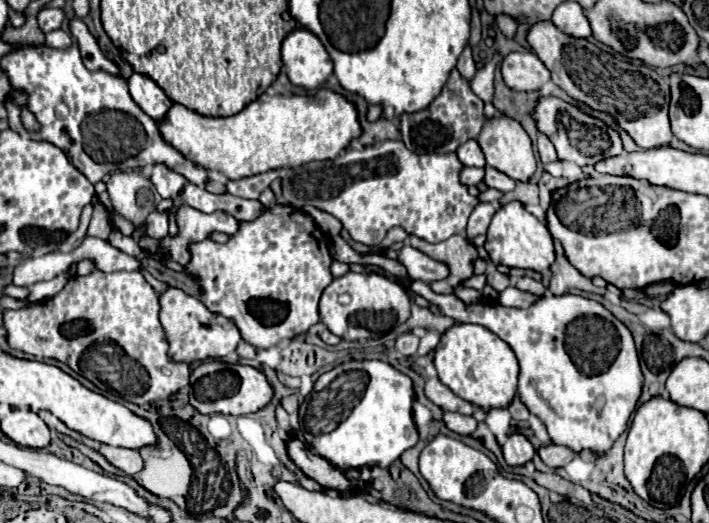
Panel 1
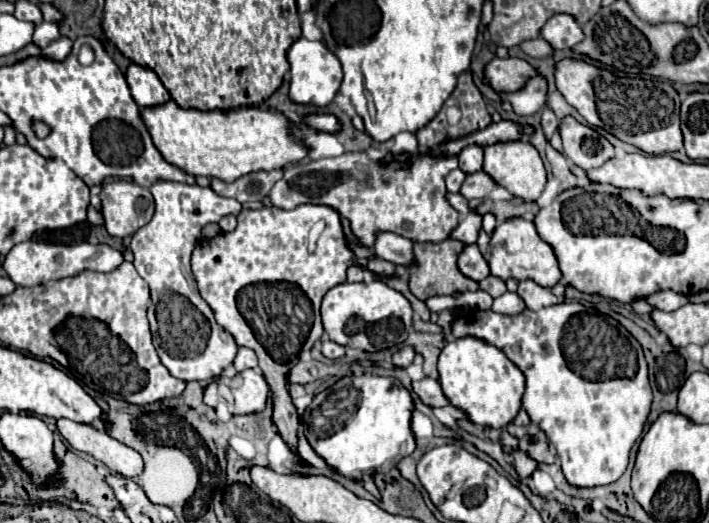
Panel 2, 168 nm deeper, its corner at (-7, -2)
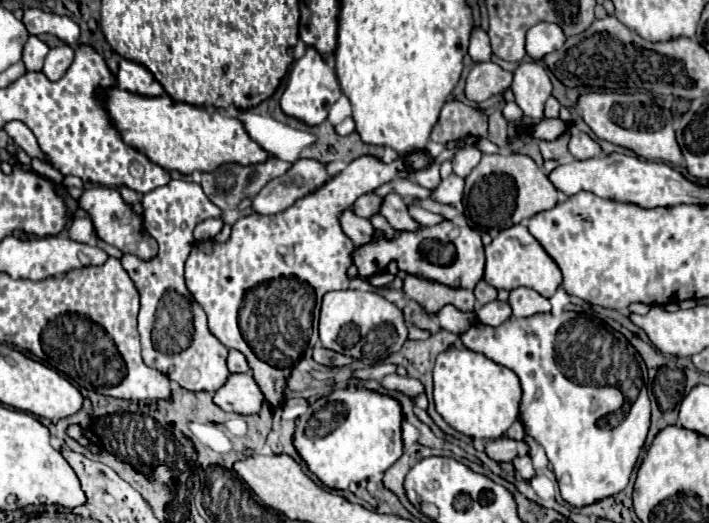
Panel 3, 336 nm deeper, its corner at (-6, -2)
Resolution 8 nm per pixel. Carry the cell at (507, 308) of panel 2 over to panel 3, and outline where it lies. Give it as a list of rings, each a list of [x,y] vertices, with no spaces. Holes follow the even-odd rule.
[[[492,301],[488,305],[482,305],[476,311],[476,321],[482,325],[490,325],[490,327],[498,327],[500,323],[504,323],[506,319],[510,319],[510,305],[502,303],[502,301]]]

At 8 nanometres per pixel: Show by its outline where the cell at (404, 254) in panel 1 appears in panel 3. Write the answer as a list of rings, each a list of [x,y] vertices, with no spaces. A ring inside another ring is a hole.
[[[344,209],[340,213],[340,227],[352,239],[354,245],[362,245],[362,241],[370,241],[370,233],[374,233],[372,223],[364,217],[358,217],[352,209]]]

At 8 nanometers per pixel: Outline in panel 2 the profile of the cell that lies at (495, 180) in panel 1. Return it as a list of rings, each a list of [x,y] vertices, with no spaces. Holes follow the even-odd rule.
[[[485,171],[473,173],[467,177],[467,181],[463,183],[463,195],[467,199],[481,199],[487,193],[491,193],[493,189],[497,189],[497,183],[491,175],[487,175]]]

